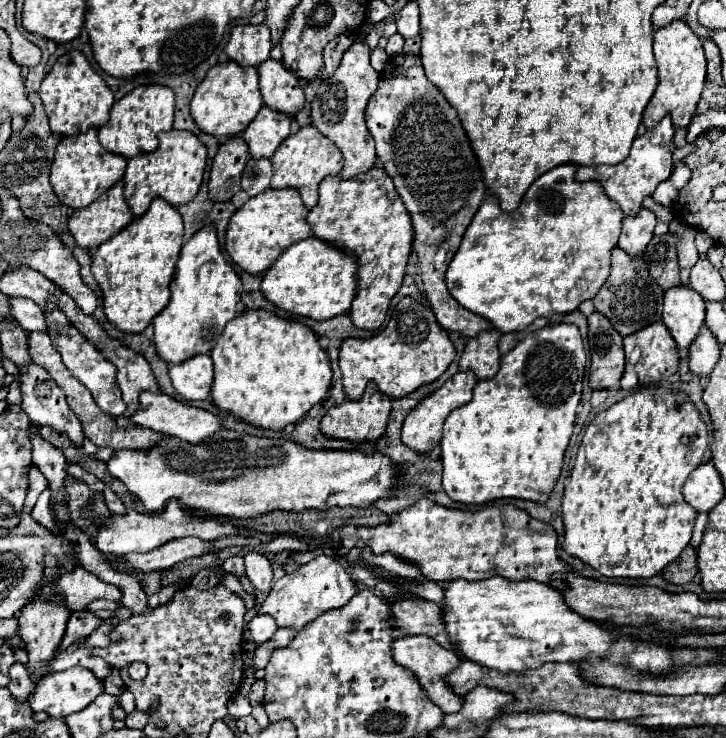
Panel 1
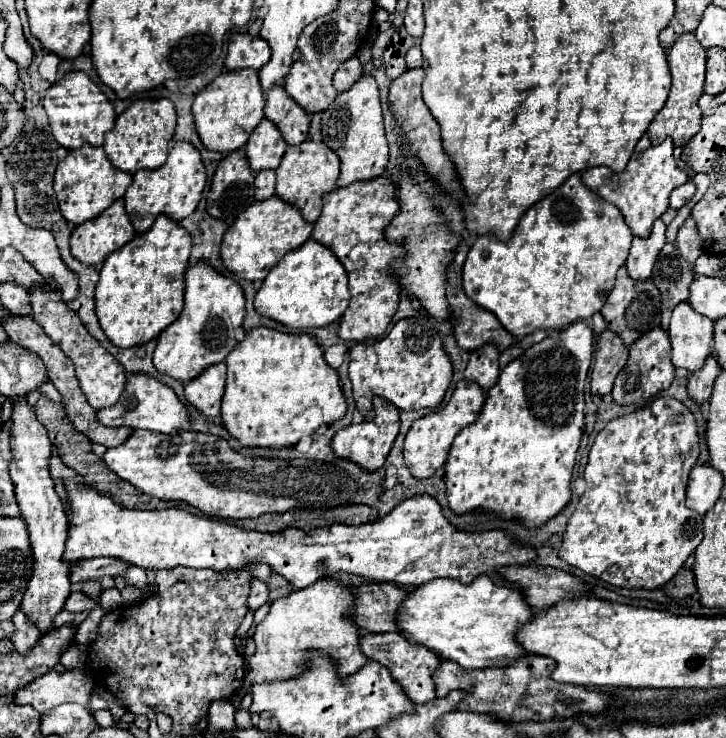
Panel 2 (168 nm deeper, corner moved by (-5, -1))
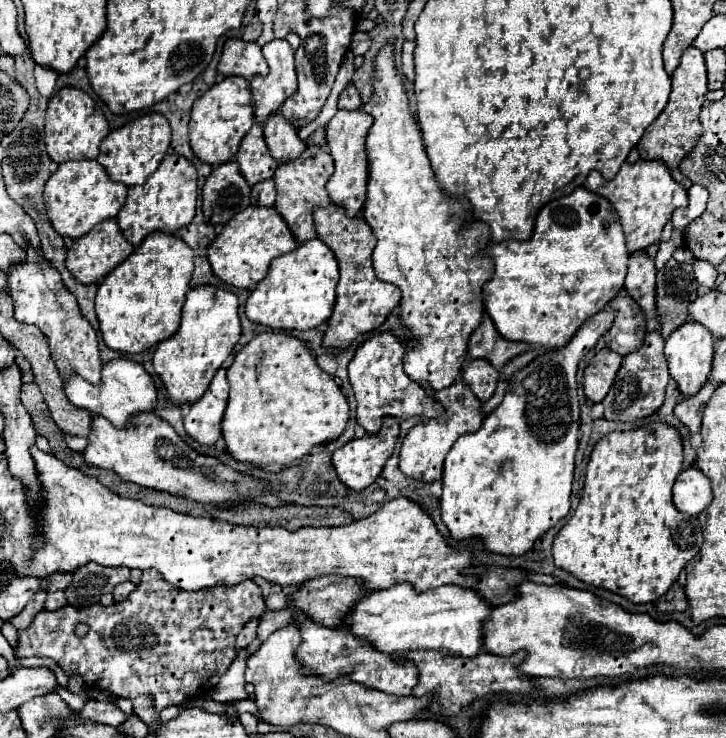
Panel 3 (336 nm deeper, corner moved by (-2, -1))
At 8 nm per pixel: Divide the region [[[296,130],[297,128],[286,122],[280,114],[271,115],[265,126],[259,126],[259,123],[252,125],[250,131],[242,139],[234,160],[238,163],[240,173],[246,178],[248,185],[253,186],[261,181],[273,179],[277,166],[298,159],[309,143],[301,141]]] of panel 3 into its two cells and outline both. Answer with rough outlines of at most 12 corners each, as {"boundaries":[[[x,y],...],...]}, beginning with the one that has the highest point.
{"boundaries":[[[280,114],[263,126],[277,166],[297,160],[309,145]],[[254,123],[234,161],[250,186],[274,178],[263,126]]]}

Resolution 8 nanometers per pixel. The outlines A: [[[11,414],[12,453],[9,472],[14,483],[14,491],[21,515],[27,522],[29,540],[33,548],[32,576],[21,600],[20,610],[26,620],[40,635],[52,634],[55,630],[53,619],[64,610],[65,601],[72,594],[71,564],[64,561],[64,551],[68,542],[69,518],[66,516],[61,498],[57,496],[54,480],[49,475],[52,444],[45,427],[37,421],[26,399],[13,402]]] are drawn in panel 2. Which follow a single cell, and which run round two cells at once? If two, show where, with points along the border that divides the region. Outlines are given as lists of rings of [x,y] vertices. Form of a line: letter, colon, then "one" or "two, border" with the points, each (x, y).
A: one

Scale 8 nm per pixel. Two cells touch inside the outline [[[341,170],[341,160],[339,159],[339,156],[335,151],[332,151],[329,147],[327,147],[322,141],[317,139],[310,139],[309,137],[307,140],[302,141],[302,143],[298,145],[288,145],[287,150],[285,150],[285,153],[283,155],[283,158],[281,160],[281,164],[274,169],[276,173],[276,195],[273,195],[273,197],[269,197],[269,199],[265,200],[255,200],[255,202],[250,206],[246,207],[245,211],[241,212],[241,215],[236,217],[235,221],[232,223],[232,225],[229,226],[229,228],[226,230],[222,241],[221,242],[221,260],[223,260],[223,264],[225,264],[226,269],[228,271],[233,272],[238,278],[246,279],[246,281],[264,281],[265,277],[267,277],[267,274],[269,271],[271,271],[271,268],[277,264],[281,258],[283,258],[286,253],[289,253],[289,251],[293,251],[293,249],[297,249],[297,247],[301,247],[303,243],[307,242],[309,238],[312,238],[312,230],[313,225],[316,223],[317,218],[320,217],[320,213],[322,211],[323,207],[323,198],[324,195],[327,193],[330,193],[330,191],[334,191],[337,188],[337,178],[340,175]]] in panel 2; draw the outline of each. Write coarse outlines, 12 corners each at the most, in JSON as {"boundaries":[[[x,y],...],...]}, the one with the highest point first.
{"boundaries":[[[308,137],[274,169],[277,197],[316,223],[339,156]],[[276,195],[255,200],[226,230],[221,260],[264,281],[314,223]]]}

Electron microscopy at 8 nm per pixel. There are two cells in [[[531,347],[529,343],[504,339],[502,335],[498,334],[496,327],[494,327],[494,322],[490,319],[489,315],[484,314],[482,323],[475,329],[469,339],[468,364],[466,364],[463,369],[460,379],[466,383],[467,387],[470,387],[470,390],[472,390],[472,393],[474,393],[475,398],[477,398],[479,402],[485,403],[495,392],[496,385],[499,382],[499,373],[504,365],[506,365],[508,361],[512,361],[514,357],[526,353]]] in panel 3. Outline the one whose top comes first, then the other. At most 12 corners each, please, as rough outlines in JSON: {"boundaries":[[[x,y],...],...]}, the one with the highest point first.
{"boundaries":[[[484,314],[468,343],[469,359],[501,371],[531,344],[498,334]],[[468,359],[460,379],[479,402],[495,392],[499,373],[486,359]]]}

